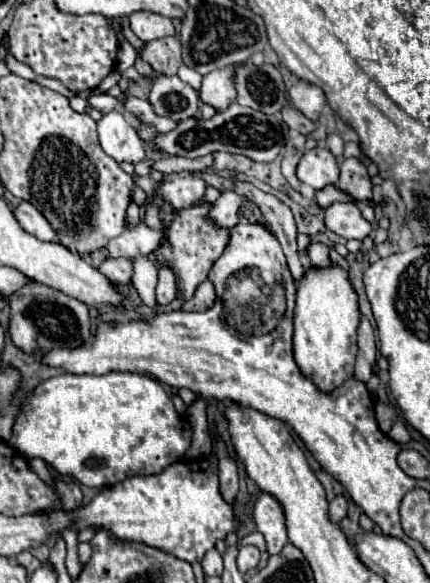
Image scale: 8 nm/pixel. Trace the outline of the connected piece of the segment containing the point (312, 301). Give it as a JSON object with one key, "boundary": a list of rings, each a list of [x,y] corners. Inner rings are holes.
{"boundary":[[[338,263],[306,267],[304,279],[298,281],[294,311],[294,359],[300,371],[326,393],[340,387],[354,373],[356,329],[360,323],[358,295],[346,269]]]}

